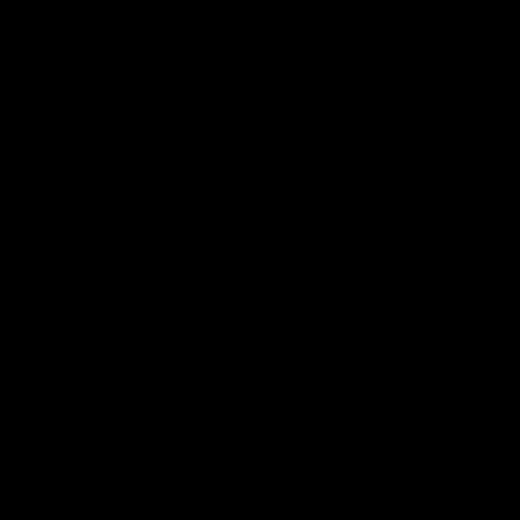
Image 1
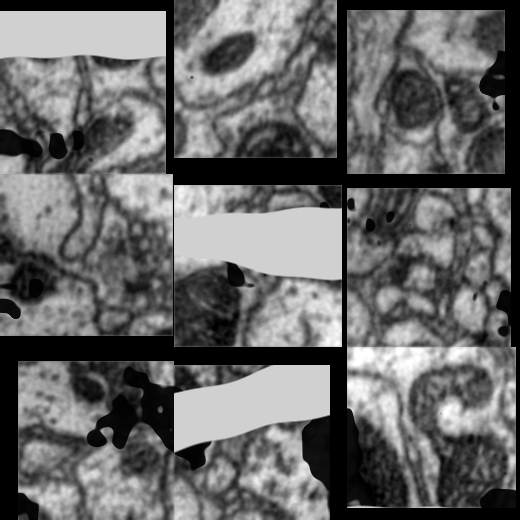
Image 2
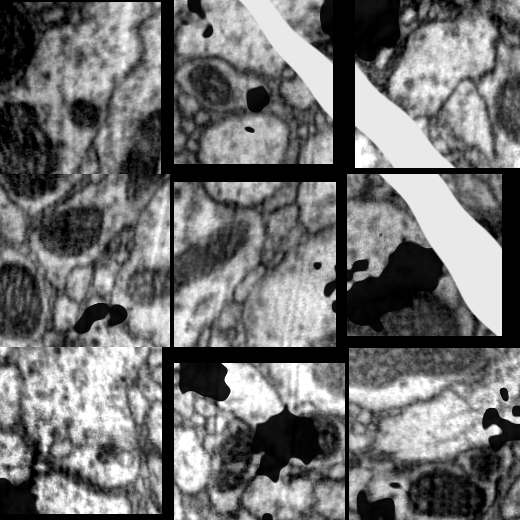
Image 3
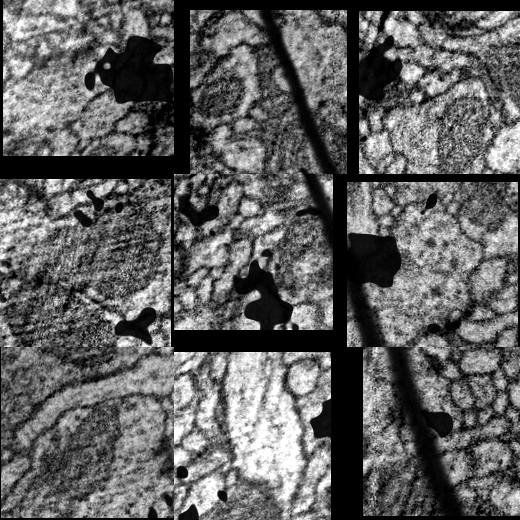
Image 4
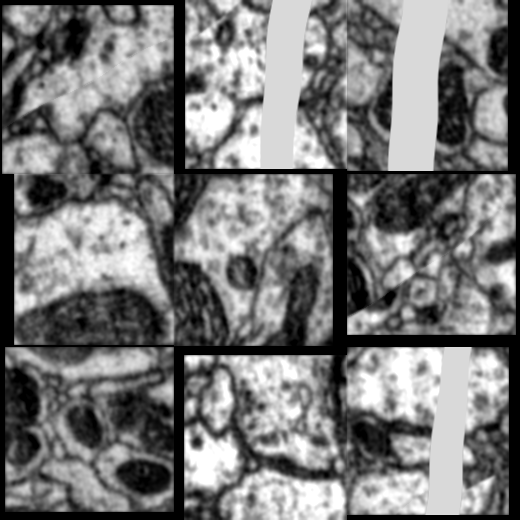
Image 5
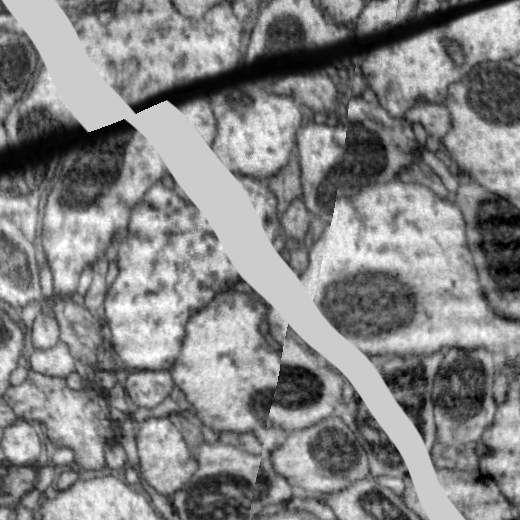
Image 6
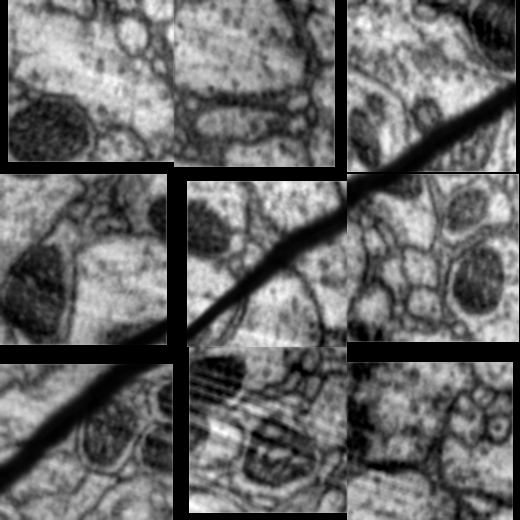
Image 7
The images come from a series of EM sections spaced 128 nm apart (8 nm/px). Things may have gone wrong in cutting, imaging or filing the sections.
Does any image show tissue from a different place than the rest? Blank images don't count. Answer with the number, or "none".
4

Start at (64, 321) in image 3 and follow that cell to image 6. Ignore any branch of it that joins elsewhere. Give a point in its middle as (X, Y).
(56, 363)

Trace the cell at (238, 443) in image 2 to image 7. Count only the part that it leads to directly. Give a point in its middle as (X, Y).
(267, 236)

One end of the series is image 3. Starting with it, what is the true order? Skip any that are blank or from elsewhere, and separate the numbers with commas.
3, 5, 7, 6, 2

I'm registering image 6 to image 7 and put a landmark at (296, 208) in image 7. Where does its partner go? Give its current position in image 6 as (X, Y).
(261, 146)

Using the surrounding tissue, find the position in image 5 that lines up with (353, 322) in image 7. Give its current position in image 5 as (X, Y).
(494, 328)

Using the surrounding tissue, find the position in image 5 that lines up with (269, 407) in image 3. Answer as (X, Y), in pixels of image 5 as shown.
(486, 20)

